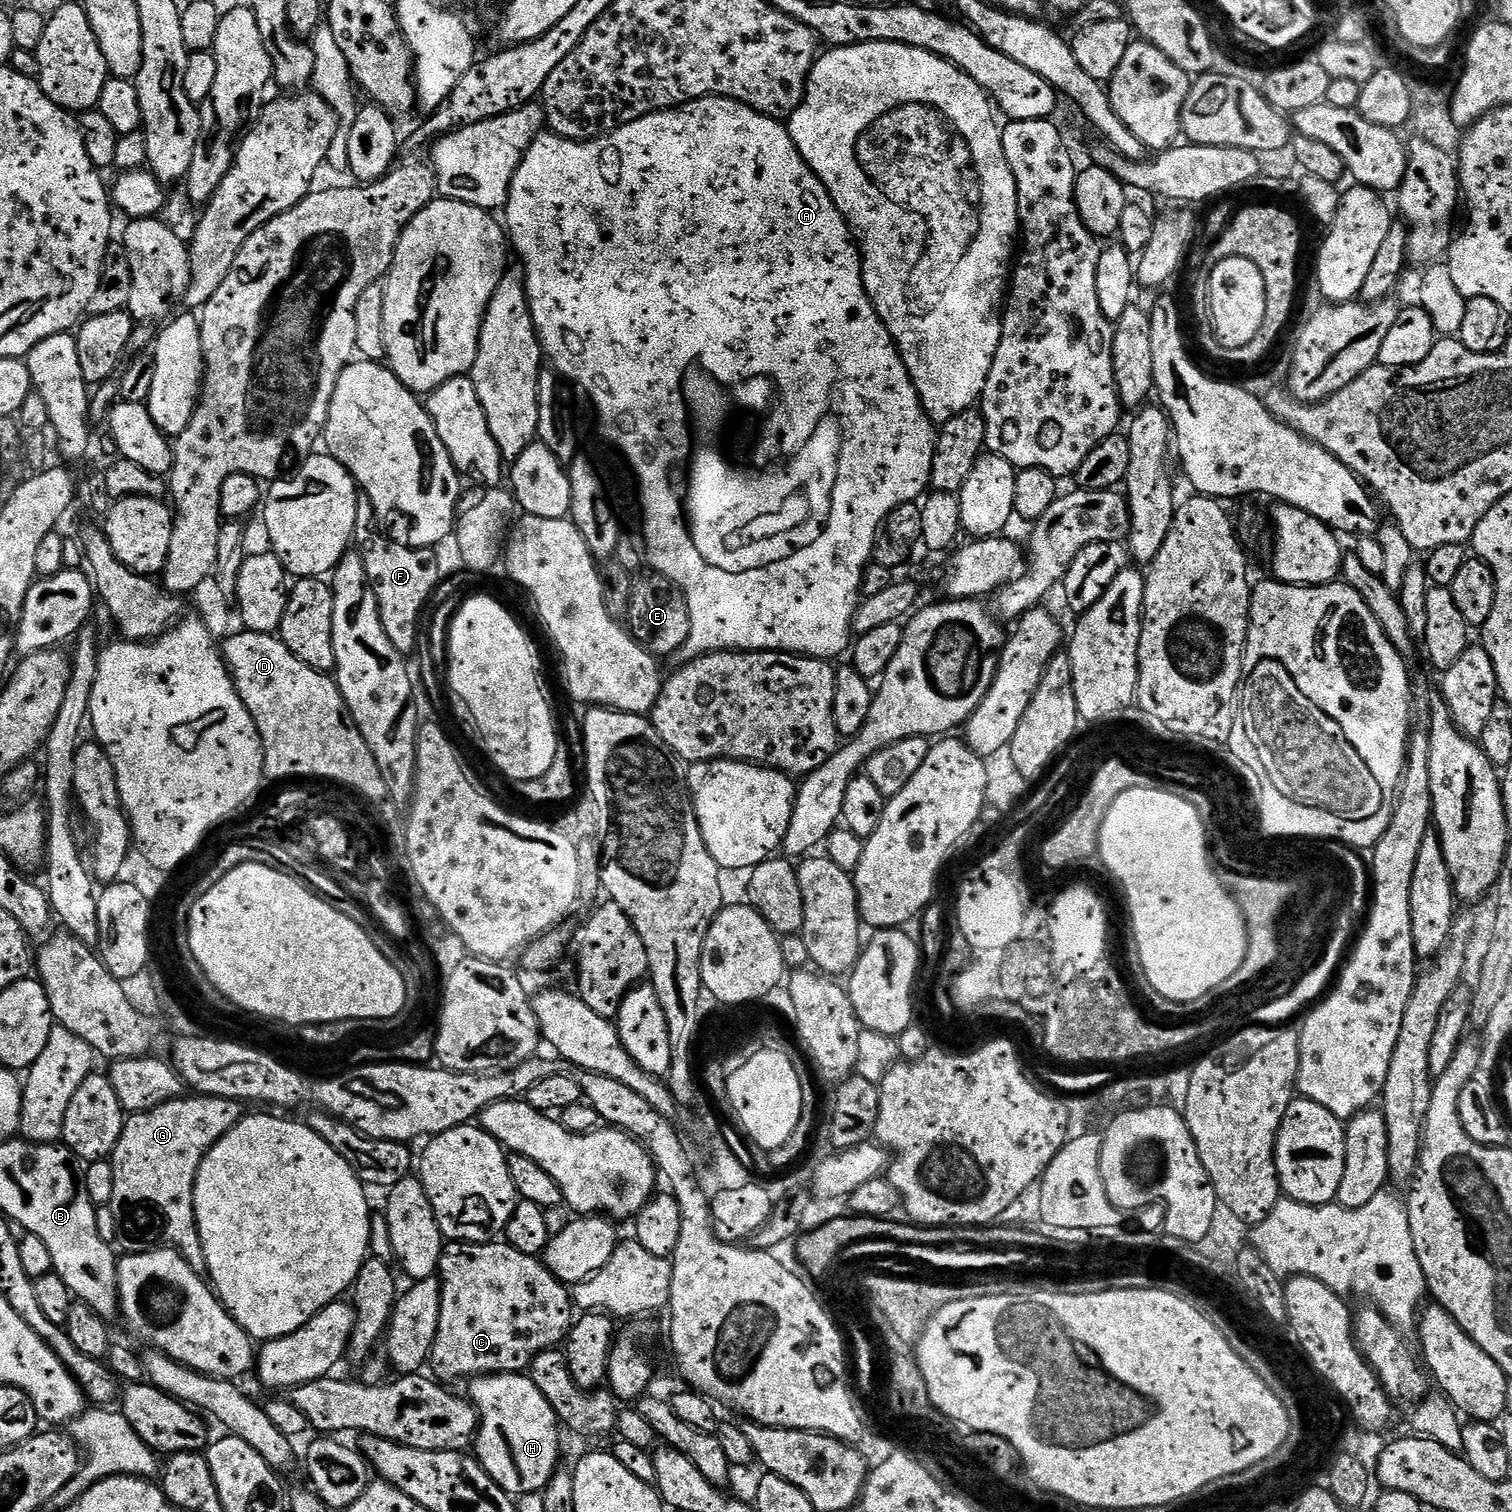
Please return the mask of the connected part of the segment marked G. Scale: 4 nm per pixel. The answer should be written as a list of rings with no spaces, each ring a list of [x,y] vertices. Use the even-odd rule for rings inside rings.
[[[185,1094],[175,1100],[154,1106],[145,1112],[133,1112],[125,1119],[124,1129],[118,1138],[118,1146],[114,1146],[111,1154],[112,1169],[114,1170],[114,1194],[112,1195],[112,1203],[110,1205],[114,1214],[114,1222],[116,1223],[116,1239],[117,1245],[124,1247],[125,1253],[129,1252],[146,1252],[149,1248],[156,1245],[164,1245],[169,1248],[175,1248],[182,1254],[182,1258],[186,1258],[186,1262],[190,1262],[190,1266],[201,1274],[207,1273],[208,1263],[206,1262],[206,1254],[202,1246],[202,1238],[198,1230],[198,1222],[196,1221],[196,1175],[202,1166],[202,1162],[206,1158],[206,1154],[222,1139],[229,1130],[235,1126],[246,1115],[245,1105],[239,1100],[231,1100],[230,1098],[218,1098],[217,1096],[202,1096],[199,1094]]]

